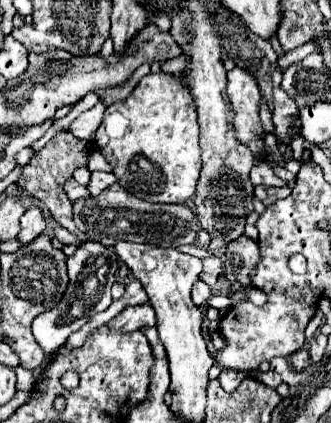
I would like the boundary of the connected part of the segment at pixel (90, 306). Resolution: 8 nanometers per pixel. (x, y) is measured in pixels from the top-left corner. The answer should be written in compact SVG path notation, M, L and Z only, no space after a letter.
M89 240L81 244L77 252L67 260L67 270L69 270L71 284L69 290L65 292L65 298L61 300L61 306L55 306L47 314L41 314L37 322L33 322L33 336L43 348L43 352L49 356L55 354L67 342L67 338L73 332L77 332L91 316L109 308L109 304L113 302L111 286L117 280L119 262L113 248L91 248L91 240Z

